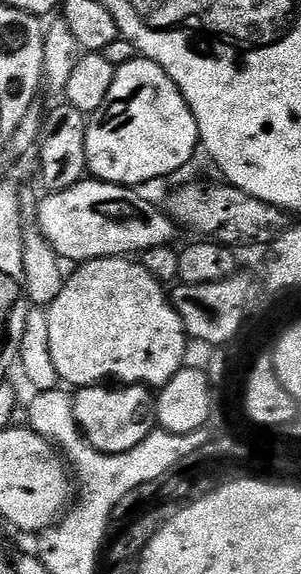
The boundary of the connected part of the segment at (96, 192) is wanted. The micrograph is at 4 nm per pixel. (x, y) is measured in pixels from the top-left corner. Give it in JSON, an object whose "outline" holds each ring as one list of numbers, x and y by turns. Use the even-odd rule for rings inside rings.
{"outline":[[86,177,72,185,72,189,43,194,36,226,54,246,59,260,71,259,74,265,117,255,134,257,154,246,171,246,175,242,174,220,165,210,157,211,144,196,138,194,142,193]]}

